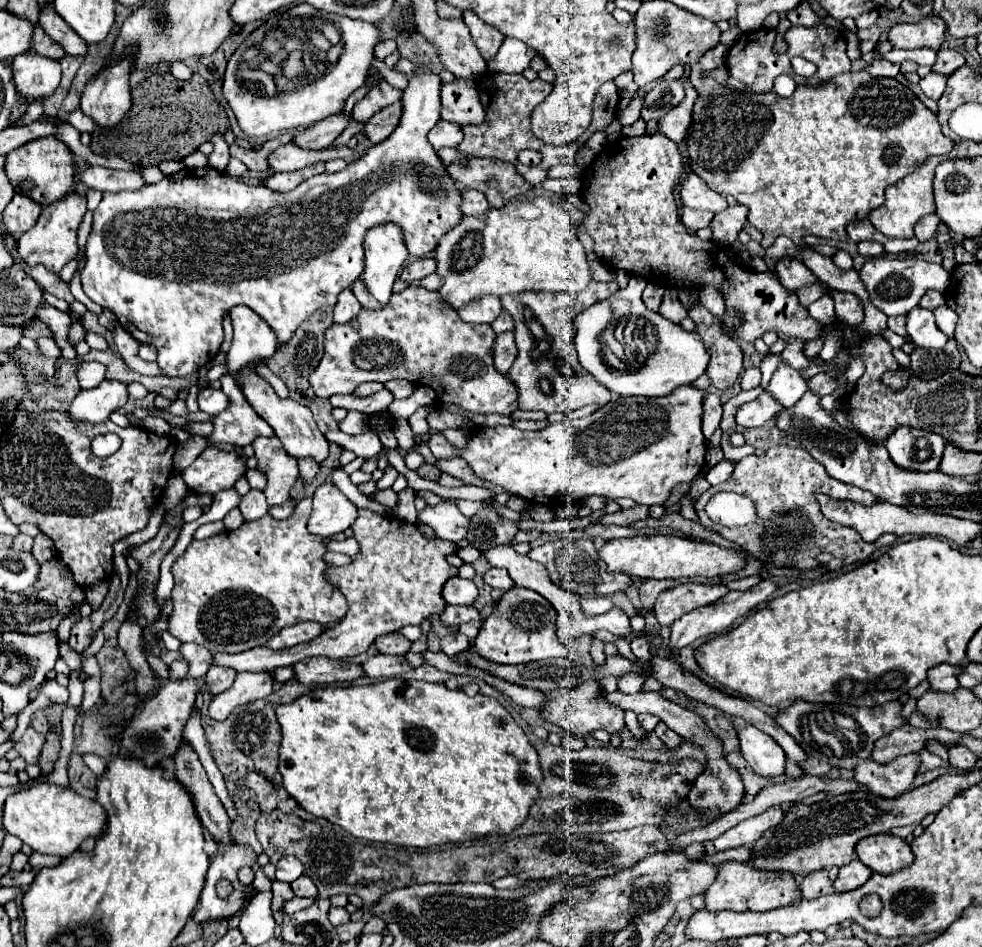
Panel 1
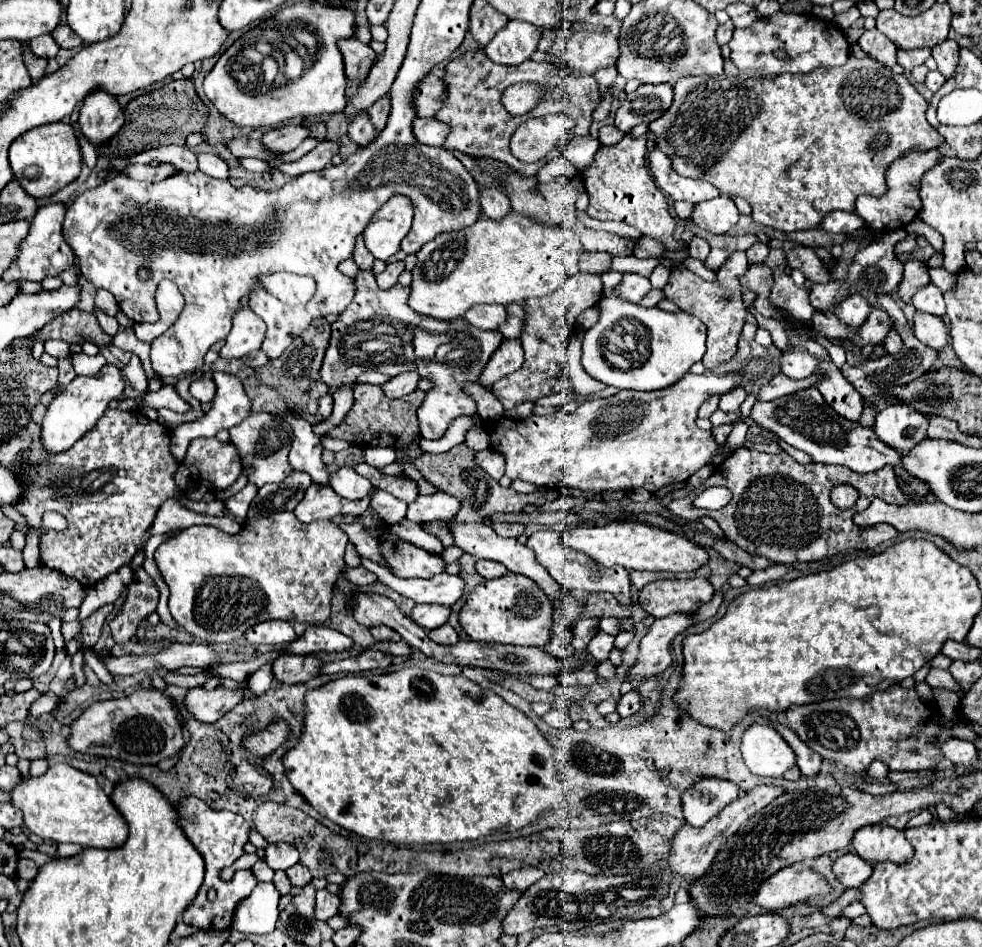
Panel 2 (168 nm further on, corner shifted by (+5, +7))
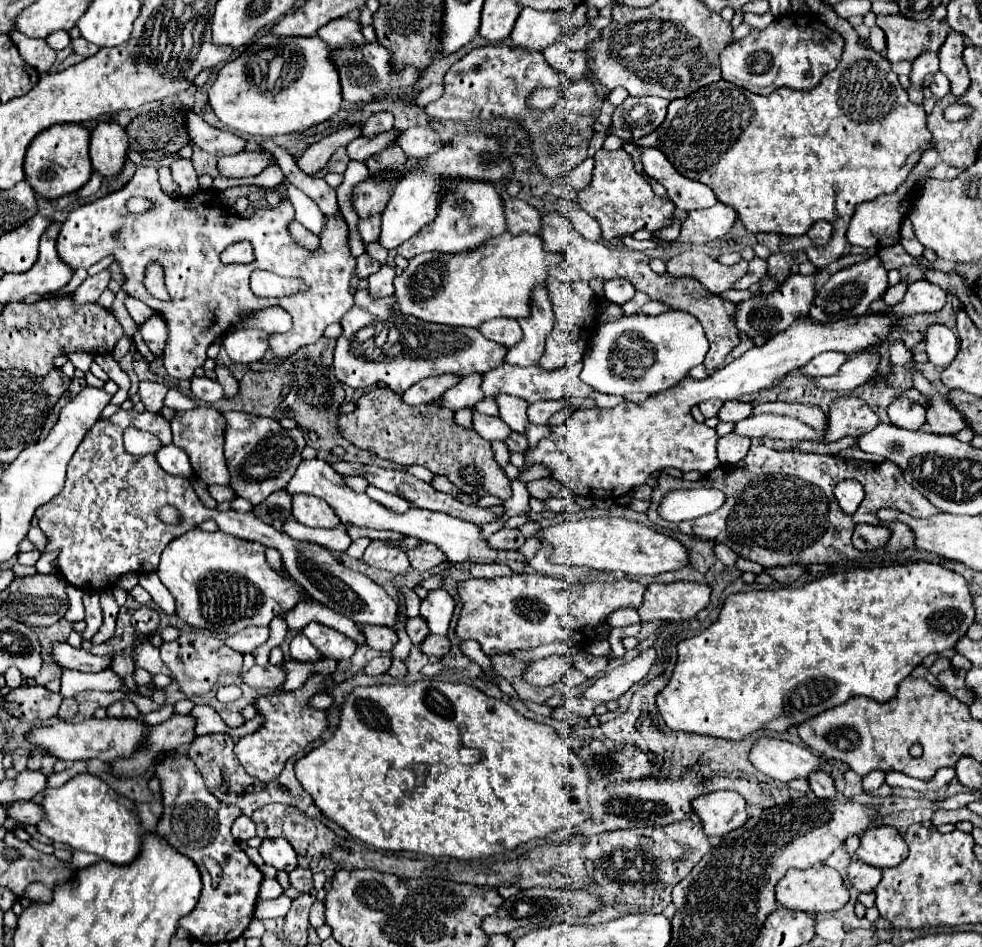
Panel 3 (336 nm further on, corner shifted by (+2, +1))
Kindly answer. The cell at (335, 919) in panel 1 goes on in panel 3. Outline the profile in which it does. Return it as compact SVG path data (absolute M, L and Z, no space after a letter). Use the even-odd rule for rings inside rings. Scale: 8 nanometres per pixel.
M316 901L312 905L312 911L310 911L310 925L316 929L320 925L324 925L324 903L322 901Z

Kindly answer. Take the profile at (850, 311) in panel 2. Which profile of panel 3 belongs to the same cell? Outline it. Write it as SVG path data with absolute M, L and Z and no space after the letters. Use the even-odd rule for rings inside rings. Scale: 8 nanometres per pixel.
M926 279L914 281L908 285L907 293L904 299L894 305L894 307L886 307L880 299L874 301L874 305L870 305L870 309L880 309L880 313L910 313L910 315L920 315L920 313L936 313L944 307L946 303L946 291L940 285L934 285Z

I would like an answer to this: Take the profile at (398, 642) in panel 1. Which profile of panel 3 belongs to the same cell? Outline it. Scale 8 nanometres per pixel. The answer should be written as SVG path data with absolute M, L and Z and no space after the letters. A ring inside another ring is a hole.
M358 625L360 631L366 637L368 647L388 653L396 643L398 643L398 635L392 627L384 627L384 625Z

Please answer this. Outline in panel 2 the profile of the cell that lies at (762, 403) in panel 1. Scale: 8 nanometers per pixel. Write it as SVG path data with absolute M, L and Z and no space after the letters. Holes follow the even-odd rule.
M775 375L771 381L767 381L757 395L757 401L775 401L783 395L791 395L795 391L801 391L805 387L811 387L817 383L817 375L811 375L803 381L793 381L793 379L785 379L785 375Z

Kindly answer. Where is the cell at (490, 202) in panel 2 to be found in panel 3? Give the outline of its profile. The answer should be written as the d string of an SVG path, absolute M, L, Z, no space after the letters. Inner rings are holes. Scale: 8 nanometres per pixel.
M506 199L504 211L506 211L506 225L512 235L518 235L518 233L540 235L542 215L538 209L534 209L522 199Z

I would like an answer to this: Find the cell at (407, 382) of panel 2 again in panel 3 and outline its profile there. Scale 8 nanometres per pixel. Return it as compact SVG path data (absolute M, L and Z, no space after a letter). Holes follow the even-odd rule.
M444 373L444 375L436 375L436 377L428 377L418 381L414 387L410 387L402 399L408 405L422 405L430 399L438 399L446 389L458 385L462 381L462 375L452 375L452 373Z

